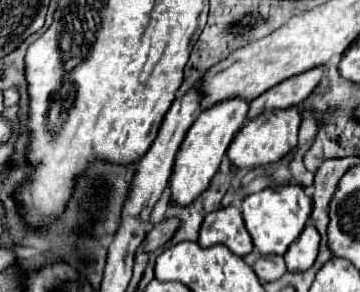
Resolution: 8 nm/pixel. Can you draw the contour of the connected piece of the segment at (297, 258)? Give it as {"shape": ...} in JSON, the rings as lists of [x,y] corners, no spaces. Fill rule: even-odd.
{"shape":[[[307,225],[285,253],[287,271],[307,271],[317,259],[317,251],[319,251],[319,233],[313,225]]]}

